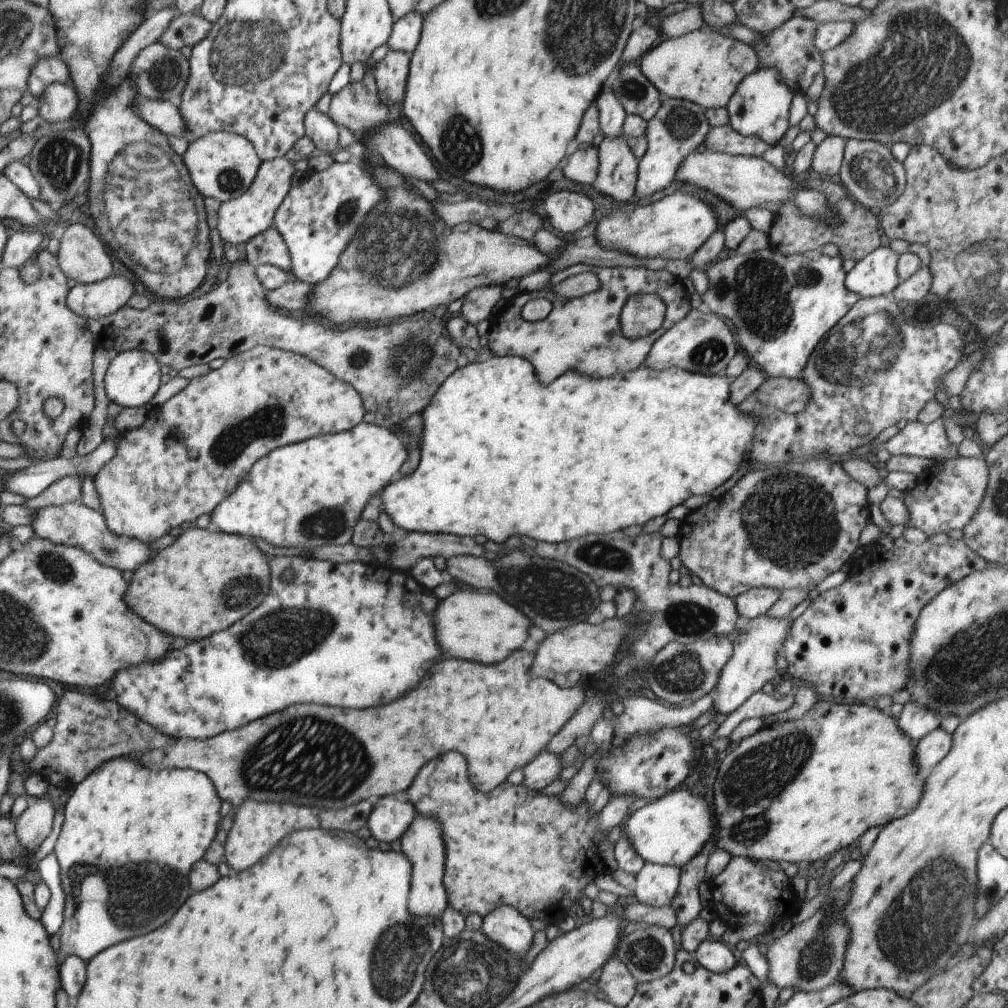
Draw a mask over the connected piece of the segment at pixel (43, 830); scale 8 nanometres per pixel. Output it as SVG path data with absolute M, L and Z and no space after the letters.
M46 793L40 798L32 799L17 818L17 834L24 848L36 851L44 839L52 831L52 822L56 808L52 806L52 800L46 798Z

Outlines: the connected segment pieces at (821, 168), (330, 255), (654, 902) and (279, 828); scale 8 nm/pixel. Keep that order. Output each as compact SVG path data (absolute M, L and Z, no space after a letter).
M827 136L814 151L811 173L824 178L838 174L843 161L846 142L847 140L842 137Z
M352 159L345 163L335 162L322 172L305 173L305 179L302 184L290 187L288 196L284 198L284 202L280 204L273 226L278 229L282 235L284 242L289 250L291 260L291 270L296 279L308 284L320 284L322 280L326 280L330 276L330 272L336 268L340 254L344 252L348 242L354 238L356 230L362 226L364 218L368 212L372 212L372 208L386 200L386 192L376 184L374 175L364 170L363 165Z
M645 862L632 890L636 900L642 904L654 906L668 906L672 904L681 881L681 868Z
M248 800L244 802L238 810L232 809L235 815L231 829L227 832L226 844L224 846L224 858L227 864L230 864L236 872L246 870L250 866L254 866L256 862L260 862L264 856L268 856L268 852L280 842L284 840L288 834L292 834L294 830L304 830L304 824L310 824L310 812L304 812L304 806L296 804L262 804L262 802L254 802Z

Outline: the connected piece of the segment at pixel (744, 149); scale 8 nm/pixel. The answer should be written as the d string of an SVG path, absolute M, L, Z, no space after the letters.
M730 124L710 128L703 144L707 151L754 157L763 157L764 152L770 148L770 145L757 136L742 136Z

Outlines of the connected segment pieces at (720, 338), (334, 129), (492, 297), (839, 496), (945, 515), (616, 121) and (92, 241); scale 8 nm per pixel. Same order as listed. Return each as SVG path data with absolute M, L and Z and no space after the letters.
M691 308L678 324L652 344L644 364L659 371L676 367L688 372L722 375L738 350L738 344L722 318L704 308Z
M312 108L304 118L305 135L312 139L315 148L322 152L335 153L338 144L338 126L328 115Z
M498 284L478 286L461 298L460 315L468 325L477 325L490 318L492 308L502 298L503 288L504 285Z
M835 458L756 467L729 491L712 497L707 504L692 509L683 518L676 536L680 545L679 564L698 576L703 585L732 598L764 586L782 591L806 588L810 584L816 587L832 572L848 564L860 546L860 534L870 523L868 490L848 476Z
M958 457L946 462L935 462L925 468L922 476L918 477L916 486L901 496L910 512L908 527L920 528L928 536L963 529L975 518L988 483L989 470L984 457Z
M602 88L595 100L599 108L600 131L605 138L616 138L623 135L622 126L626 118L626 110L610 88Z
M84 224L68 226L59 242L59 264L72 280L90 284L112 276L114 266L106 250L107 244Z

